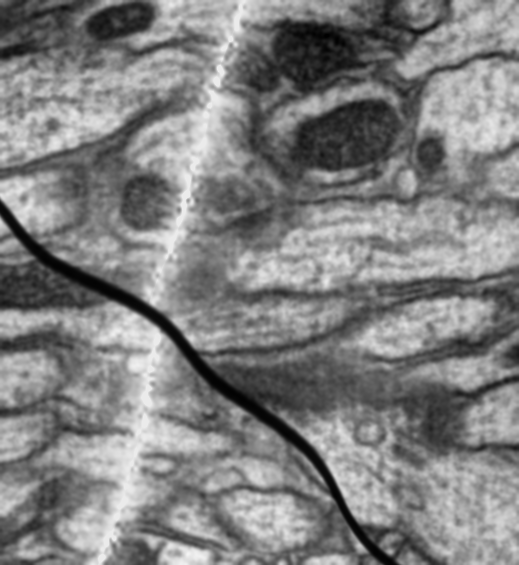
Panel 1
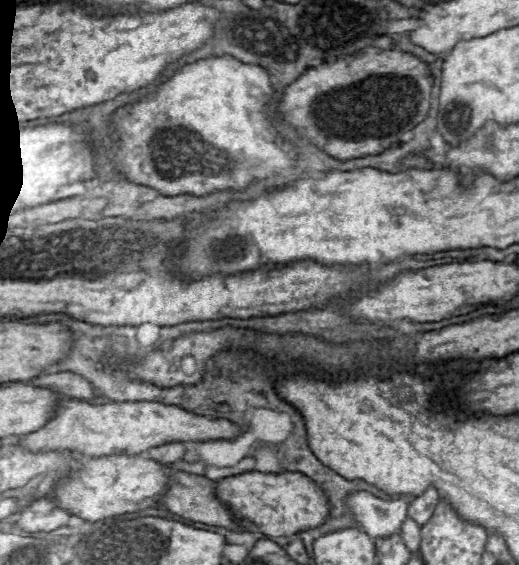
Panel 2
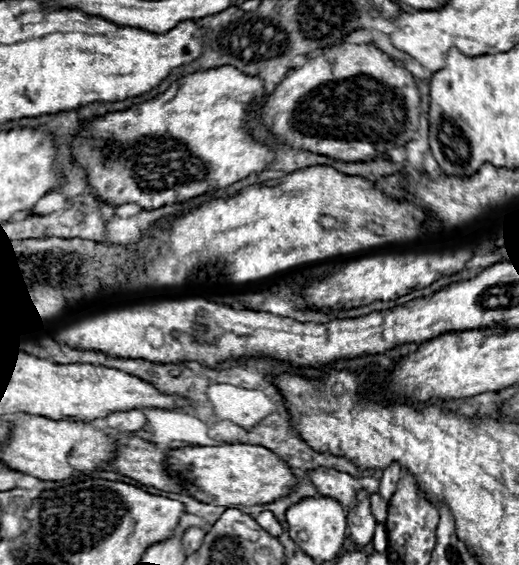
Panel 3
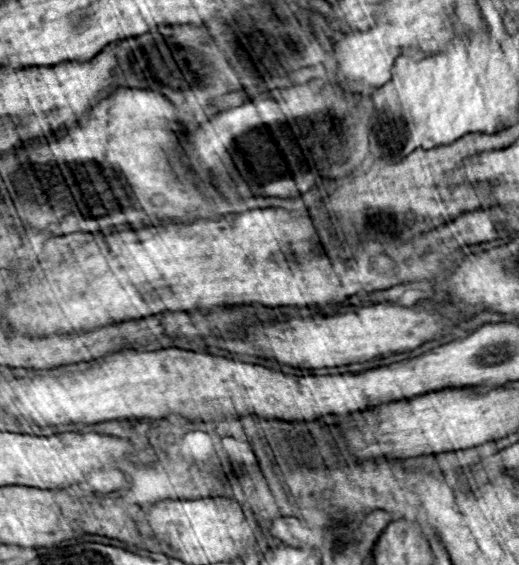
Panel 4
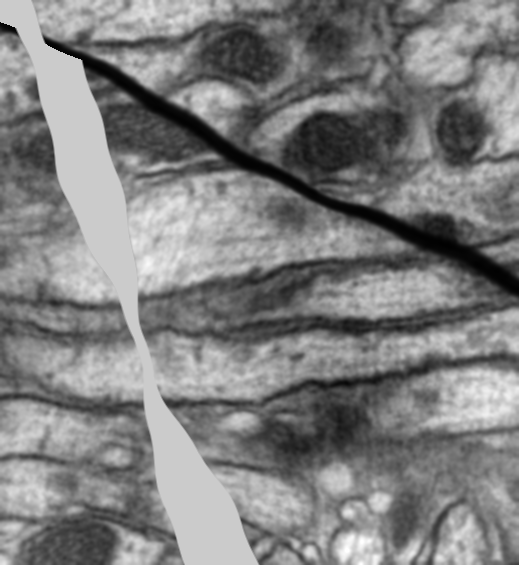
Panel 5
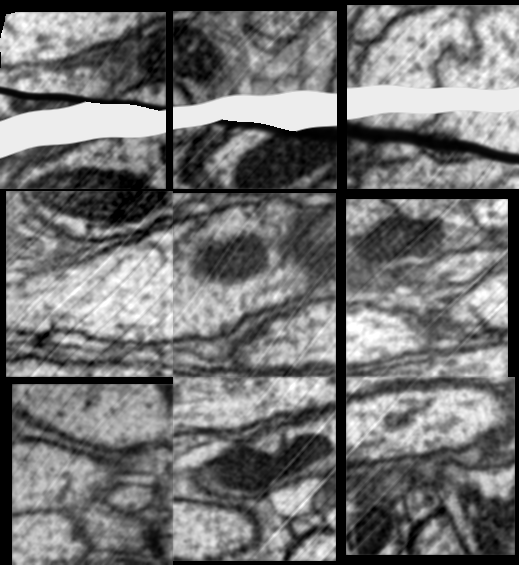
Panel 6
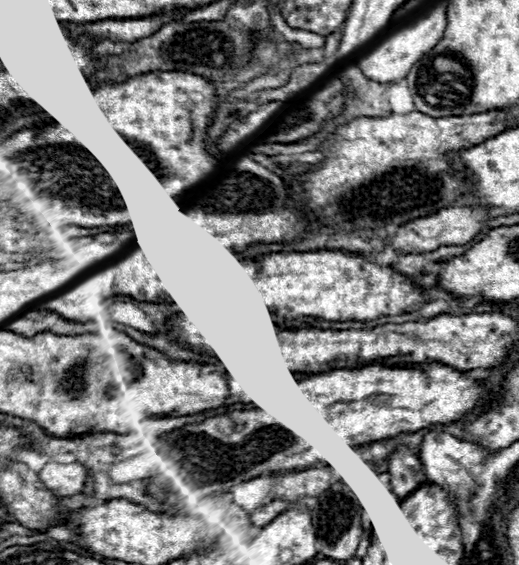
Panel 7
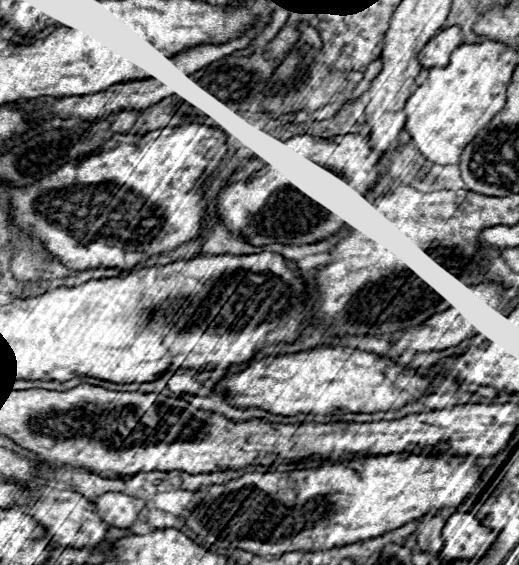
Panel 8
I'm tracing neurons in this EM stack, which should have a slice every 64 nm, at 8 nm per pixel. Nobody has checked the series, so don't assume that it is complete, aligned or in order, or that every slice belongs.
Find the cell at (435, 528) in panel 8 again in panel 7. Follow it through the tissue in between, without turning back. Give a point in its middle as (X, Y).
(407, 477)

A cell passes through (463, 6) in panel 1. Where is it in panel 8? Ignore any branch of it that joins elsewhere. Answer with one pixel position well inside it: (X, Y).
(446, 114)

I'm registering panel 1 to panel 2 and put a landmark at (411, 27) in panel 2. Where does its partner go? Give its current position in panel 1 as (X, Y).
(384, 57)

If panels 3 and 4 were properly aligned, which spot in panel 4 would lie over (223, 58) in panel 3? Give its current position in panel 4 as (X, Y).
(147, 80)

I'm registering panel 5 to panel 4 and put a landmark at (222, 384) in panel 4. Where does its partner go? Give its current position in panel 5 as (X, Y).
(261, 364)

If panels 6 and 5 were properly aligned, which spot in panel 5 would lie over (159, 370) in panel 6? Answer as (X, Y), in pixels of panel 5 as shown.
(155, 331)

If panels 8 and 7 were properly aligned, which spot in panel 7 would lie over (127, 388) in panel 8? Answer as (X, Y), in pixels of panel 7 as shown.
(87, 331)

